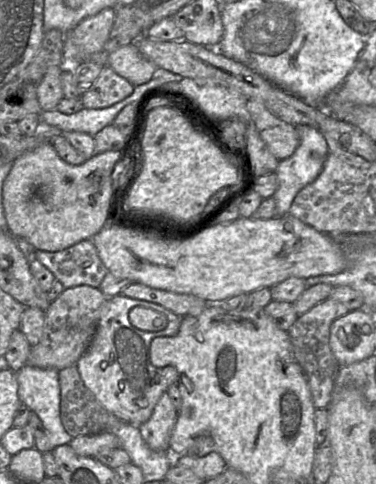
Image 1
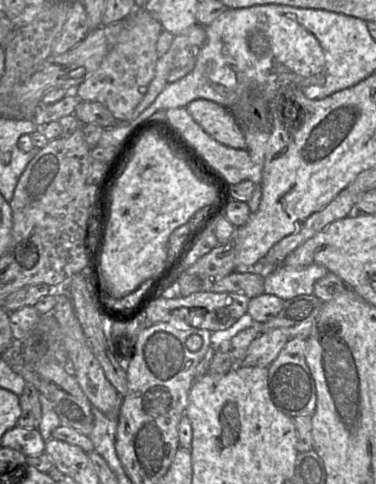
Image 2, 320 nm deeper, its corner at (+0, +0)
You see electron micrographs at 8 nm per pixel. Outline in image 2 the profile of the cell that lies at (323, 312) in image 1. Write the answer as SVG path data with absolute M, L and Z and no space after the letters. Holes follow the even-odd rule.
M289 338L277 358L268 367L268 387L275 406L290 418L314 414L316 410L316 389L306 363L306 339Z

